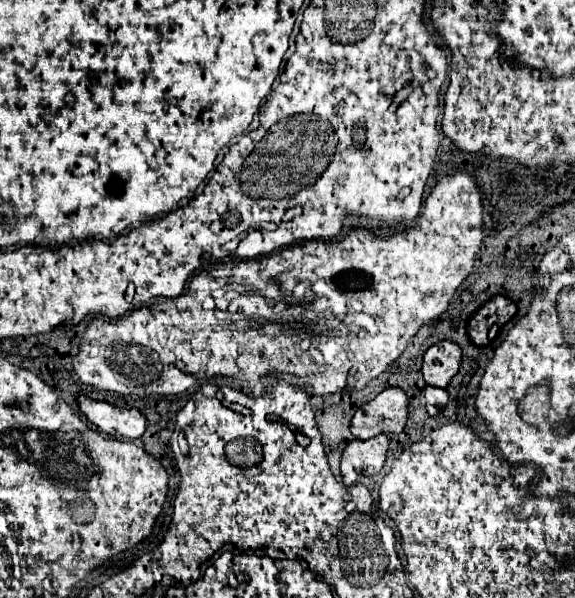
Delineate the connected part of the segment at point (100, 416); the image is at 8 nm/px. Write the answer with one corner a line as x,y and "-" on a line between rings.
80,396
78,404
86,418
108,436
136,440
146,430
146,418
136,408
118,408
108,402
90,400
86,396

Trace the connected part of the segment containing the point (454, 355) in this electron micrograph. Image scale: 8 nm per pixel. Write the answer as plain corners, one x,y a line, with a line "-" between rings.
450,340
436,342
424,354
422,374
426,384
446,388
450,380
458,374
460,362
462,362
462,350
456,342

